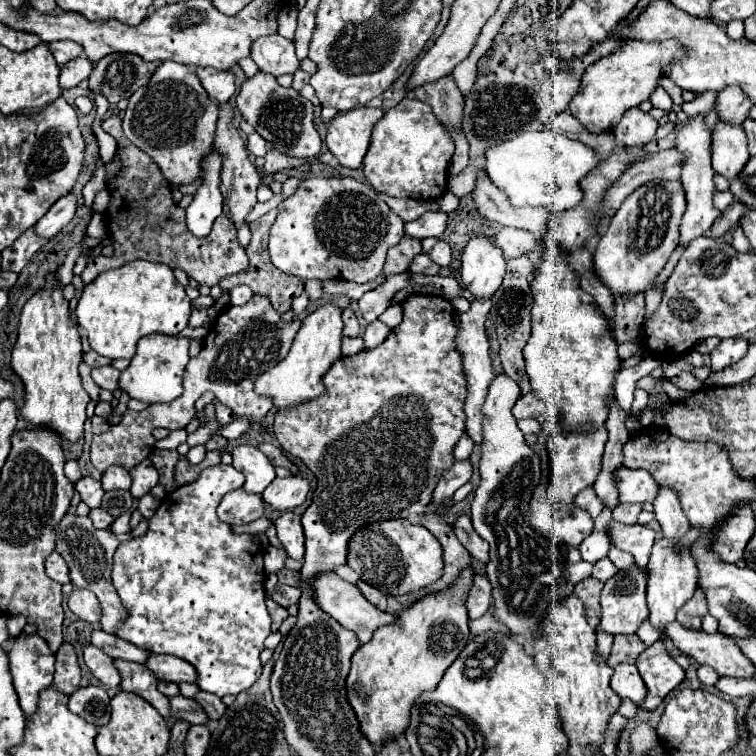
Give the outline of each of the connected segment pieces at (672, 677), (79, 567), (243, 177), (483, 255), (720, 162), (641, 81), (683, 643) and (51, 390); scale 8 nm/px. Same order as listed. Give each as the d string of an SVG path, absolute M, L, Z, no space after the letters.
M664 639L650 645L638 657L636 667L648 689L640 705L644 711L654 711L664 701L664 697L684 681L684 669L668 653Z
M66 513L60 521L60 525L56 525L56 551L68 563L72 585L76 585L80 589L88 589L98 597L98 603L100 603L100 609L102 609L100 625L106 633L114 633L116 625L126 617L124 615L126 609L122 607L118 593L116 593L116 589L110 581L110 569L112 569L112 555L118 549L118 545L131 539L131 532L114 535L108 529L100 531L92 525L90 517L78 517L74 513Z
M230 103L220 105L220 117L218 117L218 127L216 127L216 139L214 139L214 149L220 151L220 155L224 157L222 161L222 171L220 171L220 189L222 189L222 197L224 197L224 213L228 215L228 219L236 225L244 223L244 217L252 211L252 207L256 205L256 189L260 185L260 175L258 169L254 167L254 163L248 157L246 145L240 137L238 127L234 127L232 123L234 111L230 107Z
M474 237L474 239L470 239L470 243L466 245L466 249L462 253L460 285L466 291L470 291L474 299L490 299L496 293L496 289L502 285L504 269L506 269L506 259L504 259L502 249L496 249L496 245L490 237Z
M718 121L712 133L712 167L716 173L726 179L734 179L742 167L746 165L748 139L742 125L732 125L726 121Z
M676 41L624 43L616 53L598 59L584 71L580 91L570 101L568 109L584 125L586 131L608 133L618 125L618 121L626 109L638 107L642 101L650 99L650 95L654 93L656 85L662 79L662 75L660 75L662 69L682 55L684 55L684 49Z
M672 621L664 627L664 635L672 639L672 643L682 653L692 657L700 665L714 667L720 675L736 679L754 677L754 665L748 661L748 657L744 657L744 653L740 653L738 645L730 637L724 637L724 633L720 631L696 631L680 625L678 621Z
M54 275L48 277L46 289L28 299L18 325L18 341L12 349L12 371L24 383L24 405L20 409L28 427L46 427L62 441L76 443L84 437L86 405L90 401L82 387L78 365L82 347L78 325L68 315L68 301L62 297L62 287L54 287Z

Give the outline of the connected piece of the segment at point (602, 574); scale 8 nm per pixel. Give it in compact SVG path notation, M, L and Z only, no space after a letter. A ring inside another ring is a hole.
M604 557L602 561L598 561L598 563L594 563L594 577L596 579L600 579L600 581L608 581L610 577L614 577L618 573L618 569Z

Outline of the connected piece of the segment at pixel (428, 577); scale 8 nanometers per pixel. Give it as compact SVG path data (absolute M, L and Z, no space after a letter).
M392 519L370 523L354 533L352 541L348 541L348 565L362 581L380 589L384 595L402 595L438 581L444 561L442 547L428 529L408 519Z

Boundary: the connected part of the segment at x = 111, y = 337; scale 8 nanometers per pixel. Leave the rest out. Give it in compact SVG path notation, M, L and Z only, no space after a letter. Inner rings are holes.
M132 261L120 269L100 273L96 281L84 287L76 307L78 323L88 331L90 347L108 359L130 359L138 339L144 335L178 335L188 325L190 313L190 297L176 281L172 269L150 261Z

